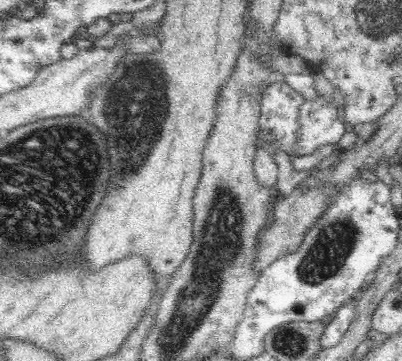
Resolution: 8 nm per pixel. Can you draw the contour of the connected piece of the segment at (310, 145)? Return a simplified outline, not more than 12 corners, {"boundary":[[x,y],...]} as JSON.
{"boundary":[[328,101],[299,110],[295,156],[339,144],[346,121]]}

